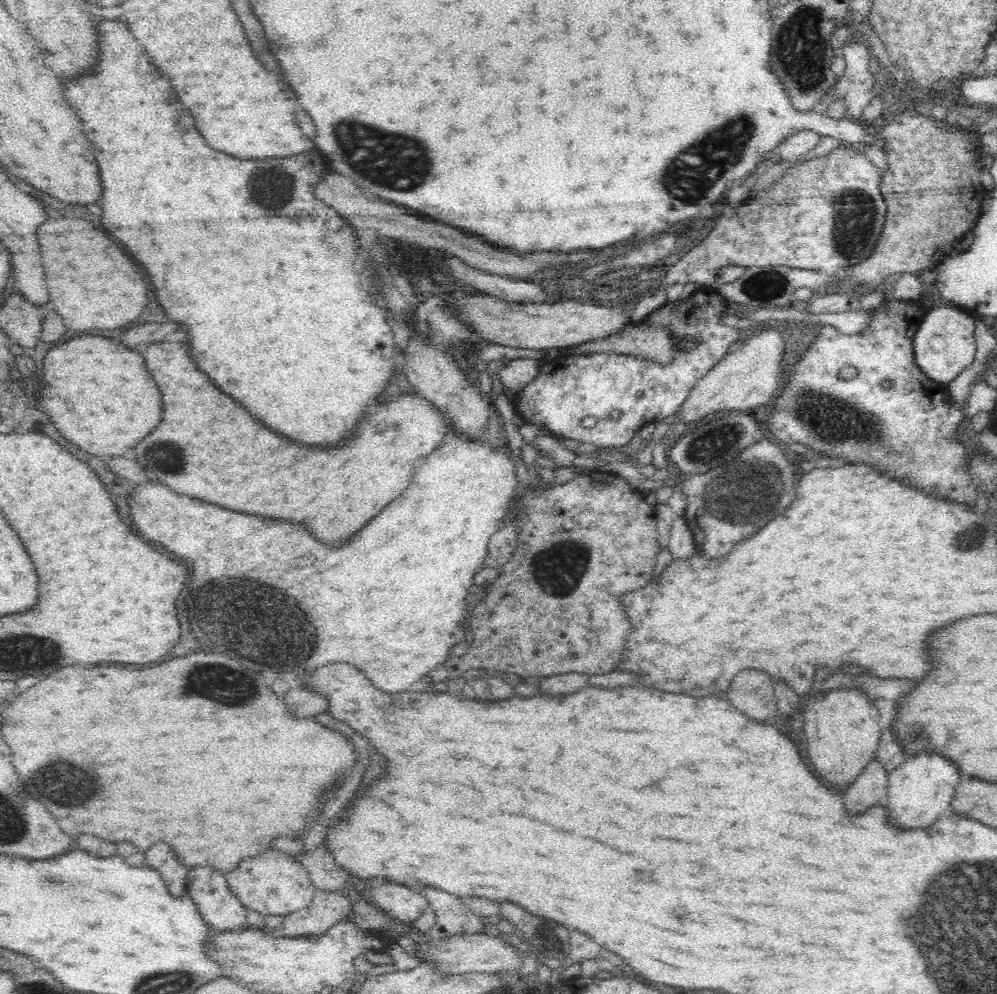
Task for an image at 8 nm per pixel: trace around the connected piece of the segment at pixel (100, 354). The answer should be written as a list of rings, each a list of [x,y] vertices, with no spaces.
[[[98,335],[72,338],[46,354],[40,408],[66,440],[99,458],[134,448],[162,420],[160,390],[146,370],[144,356]]]

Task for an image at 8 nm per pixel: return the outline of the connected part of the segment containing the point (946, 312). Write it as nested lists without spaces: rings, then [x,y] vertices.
[[[939,302],[924,315],[924,320],[914,335],[913,349],[915,363],[920,367],[920,370],[934,382],[950,384],[952,380],[954,380],[966,366],[972,364],[974,360],[974,355],[976,354],[976,335],[973,333],[973,330],[976,328],[976,319],[970,314],[967,314],[954,305]]]

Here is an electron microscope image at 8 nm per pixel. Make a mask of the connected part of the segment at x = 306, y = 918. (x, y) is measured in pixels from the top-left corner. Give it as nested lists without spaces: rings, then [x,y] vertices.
[[[315,889],[312,904],[308,908],[284,915],[281,925],[269,929],[270,933],[276,938],[321,935],[344,917],[351,916],[350,899],[342,891]]]

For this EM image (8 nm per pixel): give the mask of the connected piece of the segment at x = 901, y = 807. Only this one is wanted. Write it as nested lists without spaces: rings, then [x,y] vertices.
[[[922,750],[920,754],[910,755],[906,762],[889,772],[887,798],[888,816],[892,824],[902,828],[928,828],[942,814],[951,811],[954,789],[962,776],[954,762],[938,752]]]

